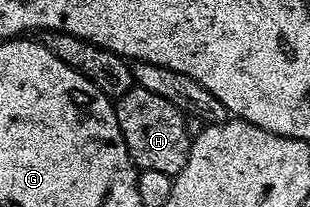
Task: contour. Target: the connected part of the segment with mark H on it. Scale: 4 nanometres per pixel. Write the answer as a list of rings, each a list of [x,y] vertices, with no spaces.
[[[134,85],[122,98],[116,99],[115,109],[127,152],[138,171],[150,170],[175,176],[187,164],[191,132],[185,126],[186,115],[175,109],[163,96],[147,92]]]

